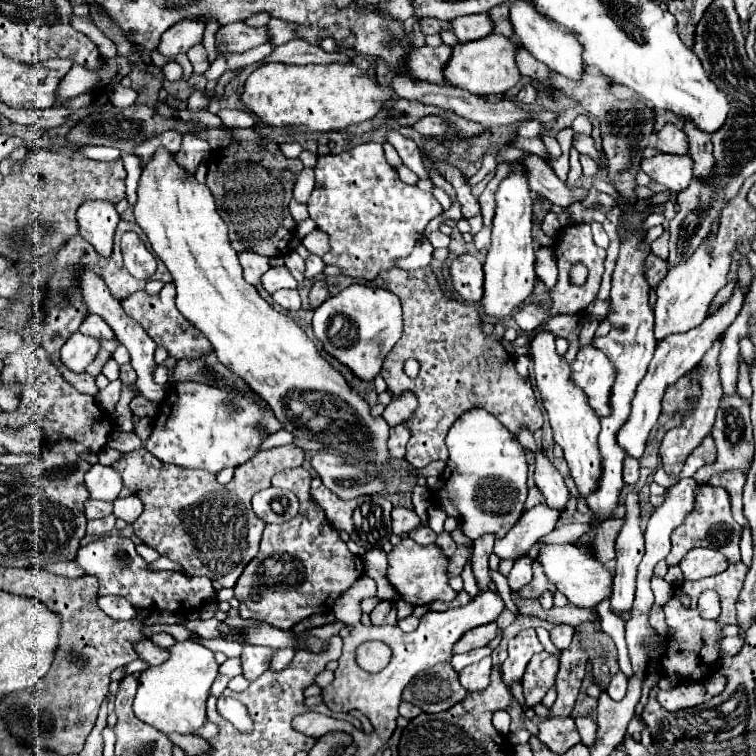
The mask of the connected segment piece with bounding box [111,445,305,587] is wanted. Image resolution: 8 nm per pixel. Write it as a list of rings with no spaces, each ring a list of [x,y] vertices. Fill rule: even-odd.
[[[283,445],[259,451],[249,463],[235,469],[231,483],[221,485],[205,471],[185,471],[161,463],[145,449],[125,453],[111,467],[123,477],[123,487],[143,503],[143,513],[133,523],[135,535],[159,555],[183,565],[187,575],[209,577],[221,587],[233,587],[245,565],[257,555],[263,523],[251,509],[253,493],[267,489],[271,477],[289,467],[301,467],[305,451]]]

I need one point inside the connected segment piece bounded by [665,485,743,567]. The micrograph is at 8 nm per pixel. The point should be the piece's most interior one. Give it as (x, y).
(710, 524)

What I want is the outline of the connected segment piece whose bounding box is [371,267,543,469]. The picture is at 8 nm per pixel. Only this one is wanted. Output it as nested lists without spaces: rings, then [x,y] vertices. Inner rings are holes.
[[[431,267],[417,271],[387,269],[377,275],[371,285],[395,293],[403,307],[403,335],[397,341],[397,347],[387,355],[381,375],[395,397],[405,389],[415,391],[419,397],[419,407],[407,421],[411,441],[407,443],[405,459],[413,467],[423,469],[431,461],[447,461],[445,435],[455,419],[473,407],[483,407],[515,433],[523,425],[531,431],[537,431],[543,425],[543,415],[537,407],[531,383],[517,375],[513,355],[503,351],[499,343],[505,333],[503,323],[495,325],[493,335],[485,335],[481,331],[481,315],[475,305],[447,299]],[[411,357],[421,363],[421,371],[415,379],[407,377],[403,371],[403,363]]]

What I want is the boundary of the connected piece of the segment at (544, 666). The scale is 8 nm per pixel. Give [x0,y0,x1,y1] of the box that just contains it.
[521,651,561,707]

